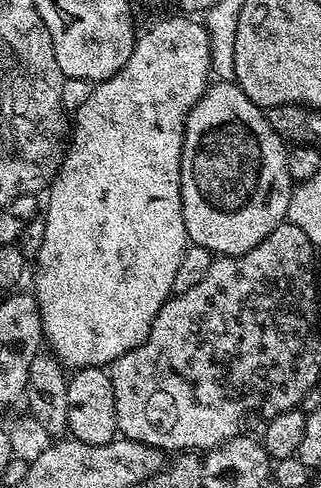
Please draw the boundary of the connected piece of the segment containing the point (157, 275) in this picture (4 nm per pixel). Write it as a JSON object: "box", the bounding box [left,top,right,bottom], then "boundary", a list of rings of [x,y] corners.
{"box":[32,16,212,370],"boundary":[[[178,16],[182,18],[166,18],[163,22],[158,22],[146,35],[139,37],[134,43],[134,51],[132,56],[128,56],[128,64],[124,64],[124,68],[120,68],[120,72],[116,72],[116,76],[106,79],[105,82],[97,83],[91,89],[88,100],[84,100],[84,104],[80,104],[78,110],[73,111],[72,114],[72,133],[68,138],[68,145],[65,154],[62,156],[62,167],[58,169],[58,175],[55,176],[54,181],[48,187],[48,195],[50,199],[44,202],[44,217],[46,223],[44,224],[44,244],[40,244],[40,252],[36,259],[38,271],[34,274],[34,287],[32,293],[38,300],[38,307],[40,308],[40,320],[42,321],[42,336],[45,345],[49,347],[55,358],[67,368],[74,370],[83,370],[89,366],[100,366],[103,368],[109,367],[111,362],[115,362],[120,356],[124,356],[124,352],[135,350],[138,345],[148,336],[152,320],[156,320],[156,312],[160,312],[160,308],[166,299],[171,297],[172,294],[172,279],[176,276],[176,268],[180,264],[180,256],[184,256],[188,239],[186,237],[186,229],[184,228],[184,208],[182,207],[182,134],[186,131],[186,118],[190,114],[190,109],[194,103],[202,97],[202,93],[206,91],[207,86],[212,82],[212,71],[210,69],[210,45],[208,44],[208,32],[205,25],[201,21],[195,20],[190,16]]]}

